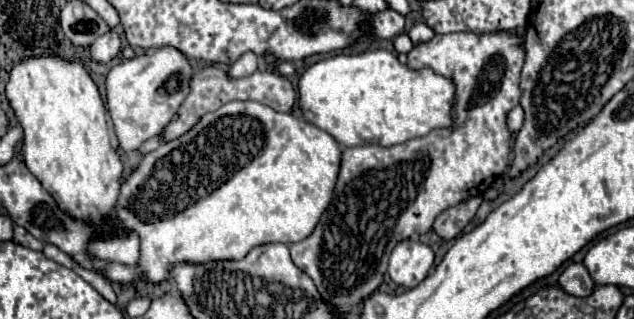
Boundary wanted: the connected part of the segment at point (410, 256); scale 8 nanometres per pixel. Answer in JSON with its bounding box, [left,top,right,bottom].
[388,241,434,287]

